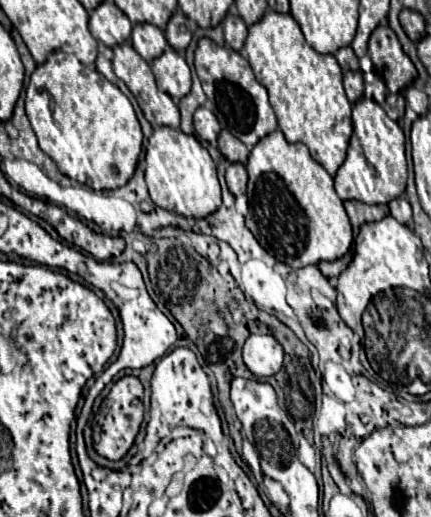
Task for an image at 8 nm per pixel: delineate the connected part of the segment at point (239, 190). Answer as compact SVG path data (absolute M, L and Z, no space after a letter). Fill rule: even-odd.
M231 164L227 168L225 180L227 180L227 186L229 186L233 196L245 194L245 190L247 190L247 170L245 170L243 164Z

